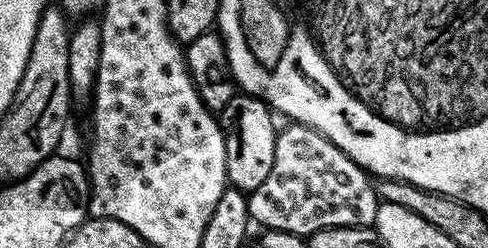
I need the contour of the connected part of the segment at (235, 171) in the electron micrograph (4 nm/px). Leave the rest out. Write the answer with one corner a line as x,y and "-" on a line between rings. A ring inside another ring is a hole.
237,95
221,111
227,179
234,188
251,194
269,176
273,167
273,151
277,136
276,118
260,97
-
272,117
272,118
271,118

